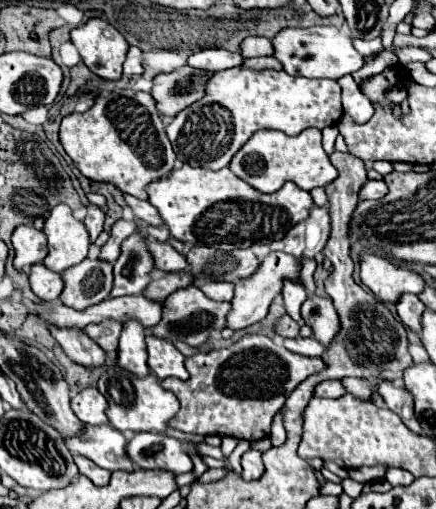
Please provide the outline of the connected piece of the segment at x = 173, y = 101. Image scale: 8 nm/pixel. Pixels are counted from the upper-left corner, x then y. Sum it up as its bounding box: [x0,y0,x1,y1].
[151,65,209,117]

